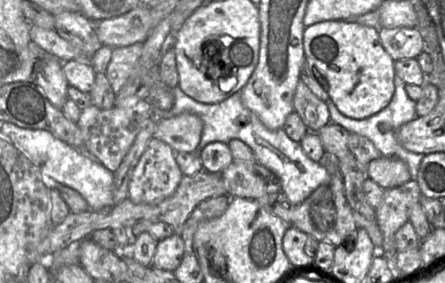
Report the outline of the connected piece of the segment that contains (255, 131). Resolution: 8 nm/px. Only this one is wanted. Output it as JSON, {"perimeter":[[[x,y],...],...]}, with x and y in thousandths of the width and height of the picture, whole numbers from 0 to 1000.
{"perimeter":[[[404,307],[389,314],[391,367],[378,399],[357,417],[378,417],[409,399],[431,399],[456,428],[456,463],[445,534],[476,502],[512,509],[521,491],[535,491],[557,512],[578,576],[613,608],[627,633],[631,678],[656,724],[672,724],[719,654],[737,647],[742,615],[728,580],[706,572],[681,534],[672,502],[647,484],[638,456],[607,459],[544,360],[542,325],[533,325],[508,353],[485,367],[445,360],[422,339]]]}

